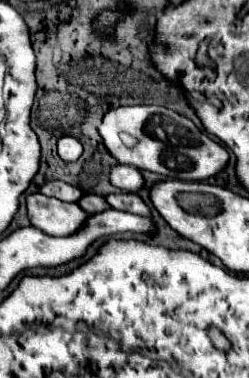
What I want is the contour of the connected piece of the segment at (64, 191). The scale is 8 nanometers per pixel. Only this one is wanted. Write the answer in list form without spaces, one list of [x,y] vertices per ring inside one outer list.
[[[51,180],[51,182],[45,182],[41,186],[41,192],[45,196],[55,196],[63,202],[79,202],[81,196],[83,196],[83,190],[79,190],[77,186],[71,186],[67,182],[61,182],[61,180]]]

